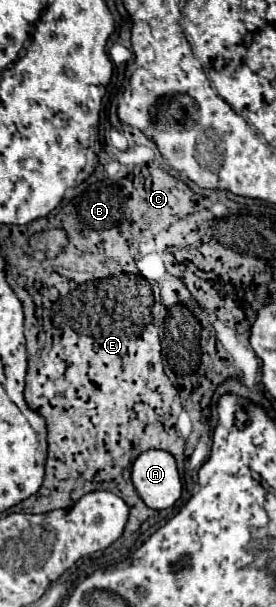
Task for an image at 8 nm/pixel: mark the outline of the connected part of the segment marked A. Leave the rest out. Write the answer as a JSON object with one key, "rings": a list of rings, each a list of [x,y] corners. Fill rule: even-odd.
{"rings":[[[165,450],[143,452],[133,462],[131,478],[143,502],[153,510],[173,506],[183,490],[175,458]]]}

